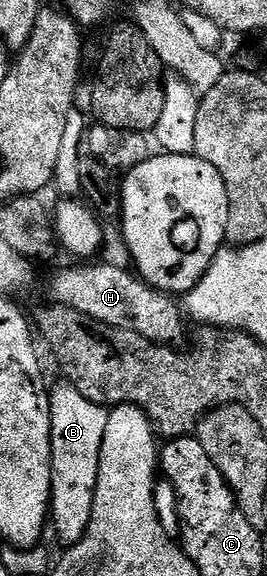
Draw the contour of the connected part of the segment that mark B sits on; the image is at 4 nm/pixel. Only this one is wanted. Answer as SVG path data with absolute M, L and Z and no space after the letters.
M67 381L52 384L49 391L49 408L51 409L51 497L49 514L51 531L57 534L62 548L74 547L87 533L91 525L91 509L95 505L95 485L99 481L99 453L103 449L103 433L107 433L109 411L95 401L87 401L79 389Z

